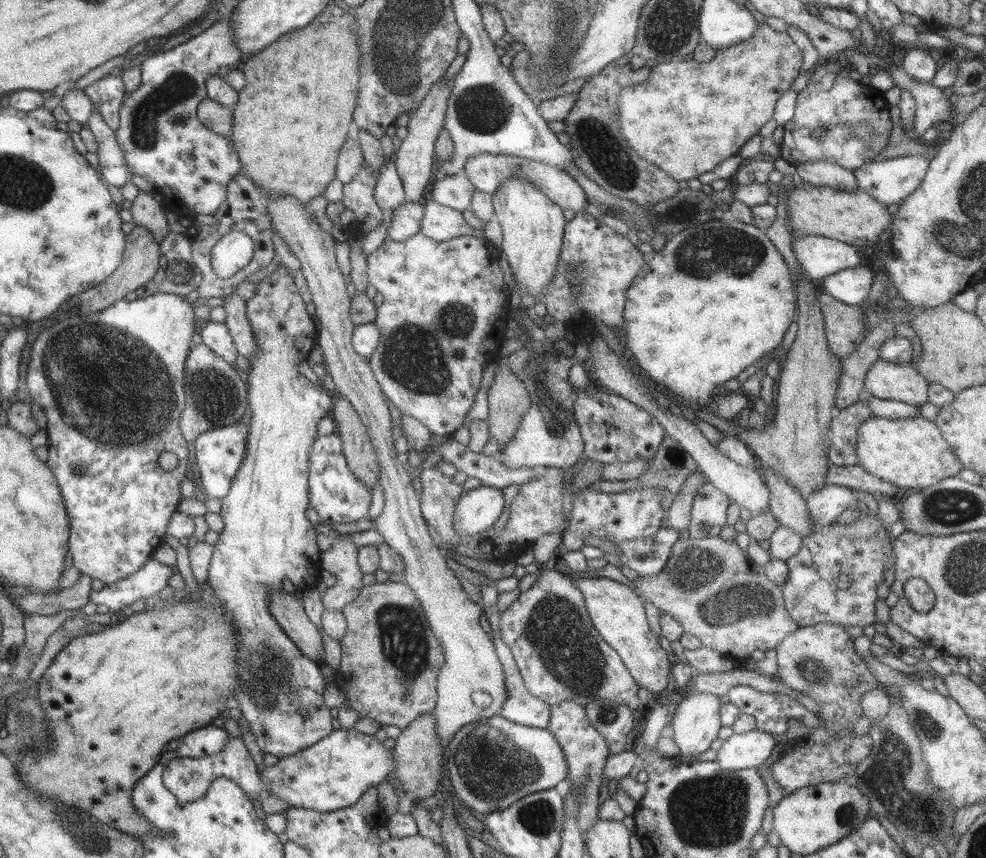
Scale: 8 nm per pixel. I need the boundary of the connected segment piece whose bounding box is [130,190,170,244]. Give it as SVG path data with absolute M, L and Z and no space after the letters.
M141 190L135 196L130 208L132 222L137 226L147 228L157 244L160 244L170 231L163 212L161 205L153 199L151 193Z

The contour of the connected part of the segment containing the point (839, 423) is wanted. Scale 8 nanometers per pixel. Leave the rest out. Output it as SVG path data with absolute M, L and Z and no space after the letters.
M857 400L834 413L830 423L832 440L825 454L828 464L835 466L859 464L855 454L857 430L861 422L871 416L873 414L867 408L865 400Z

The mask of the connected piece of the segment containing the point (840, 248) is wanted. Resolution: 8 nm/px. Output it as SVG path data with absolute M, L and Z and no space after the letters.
M825 236L795 237L791 247L796 262L799 262L801 269L813 280L856 267L861 262L861 256L853 245Z

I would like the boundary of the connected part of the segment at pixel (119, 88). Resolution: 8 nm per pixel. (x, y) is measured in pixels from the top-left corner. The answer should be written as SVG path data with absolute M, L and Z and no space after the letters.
M104 75L100 79L89 84L82 92L89 97L92 109L97 109L103 122L111 130L117 129L119 126L119 109L121 101L125 96L125 88L123 87L121 77L113 75Z

